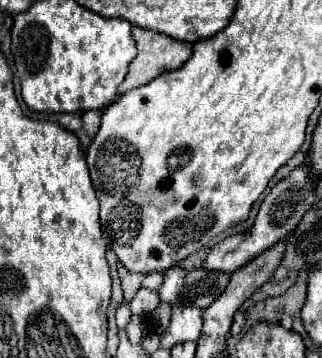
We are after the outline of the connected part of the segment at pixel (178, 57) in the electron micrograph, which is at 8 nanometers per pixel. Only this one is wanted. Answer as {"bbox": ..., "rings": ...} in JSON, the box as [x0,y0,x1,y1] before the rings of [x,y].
{"bbox":[118,29,192,93],"rings":[[[132,29],[132,35],[138,45],[138,55],[128,67],[128,75],[118,87],[120,93],[126,93],[134,87],[146,85],[150,79],[158,77],[164,71],[180,69],[192,57],[192,45],[166,37],[162,33]]]}

